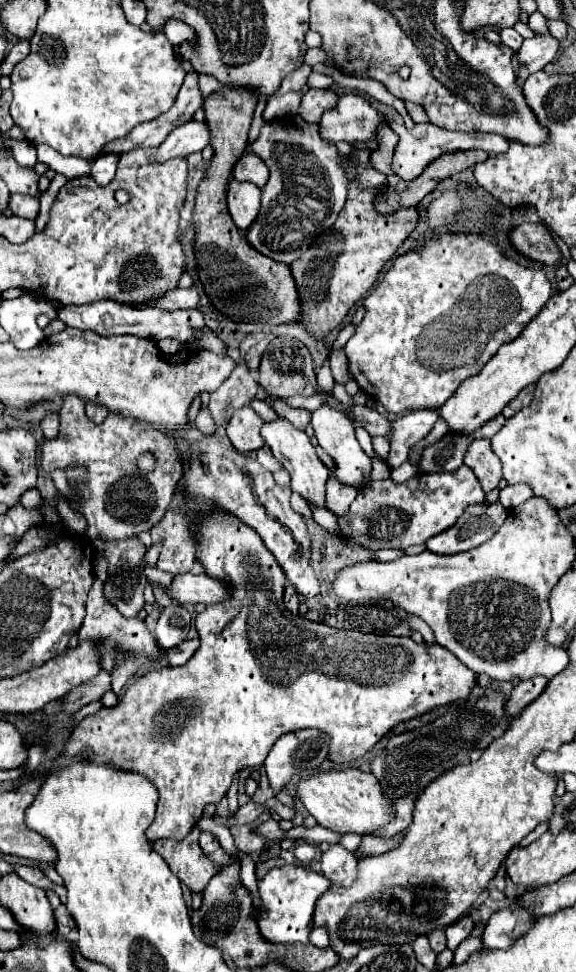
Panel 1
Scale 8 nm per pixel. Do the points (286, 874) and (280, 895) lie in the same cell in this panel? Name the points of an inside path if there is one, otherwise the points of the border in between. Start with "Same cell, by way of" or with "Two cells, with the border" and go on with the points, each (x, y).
Same cell, by way of (281, 884)

